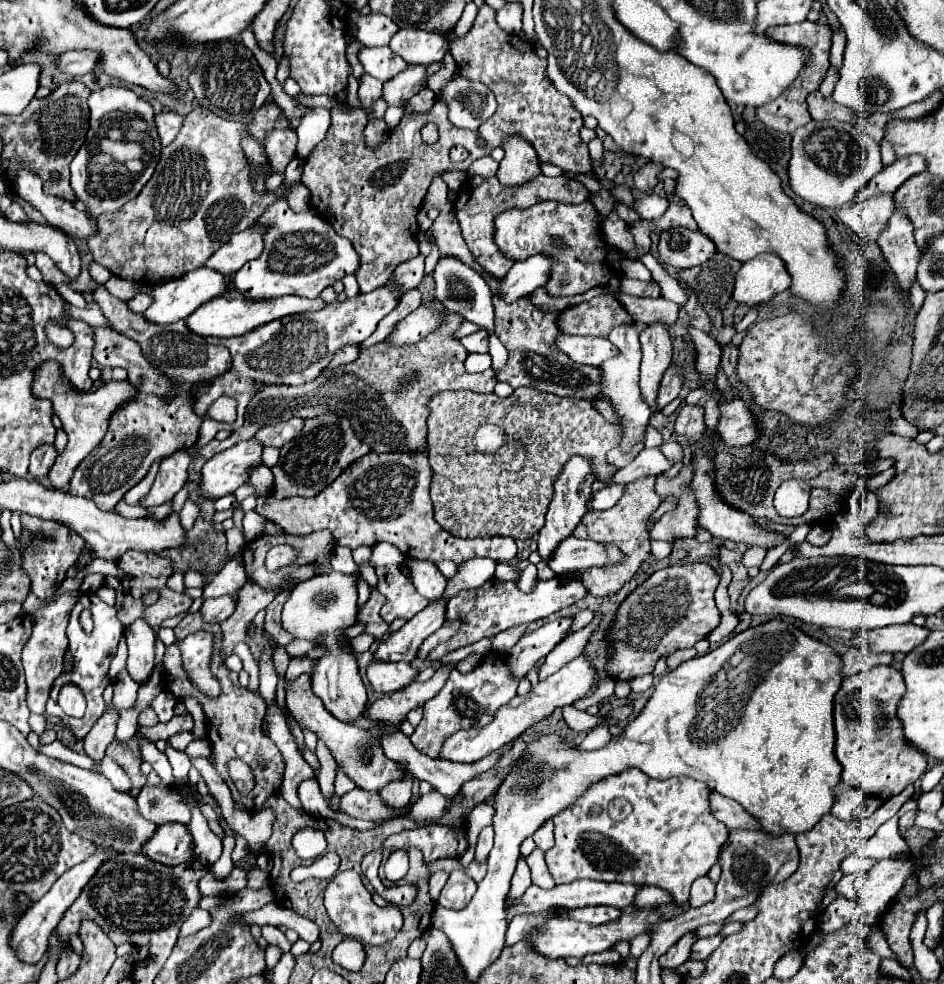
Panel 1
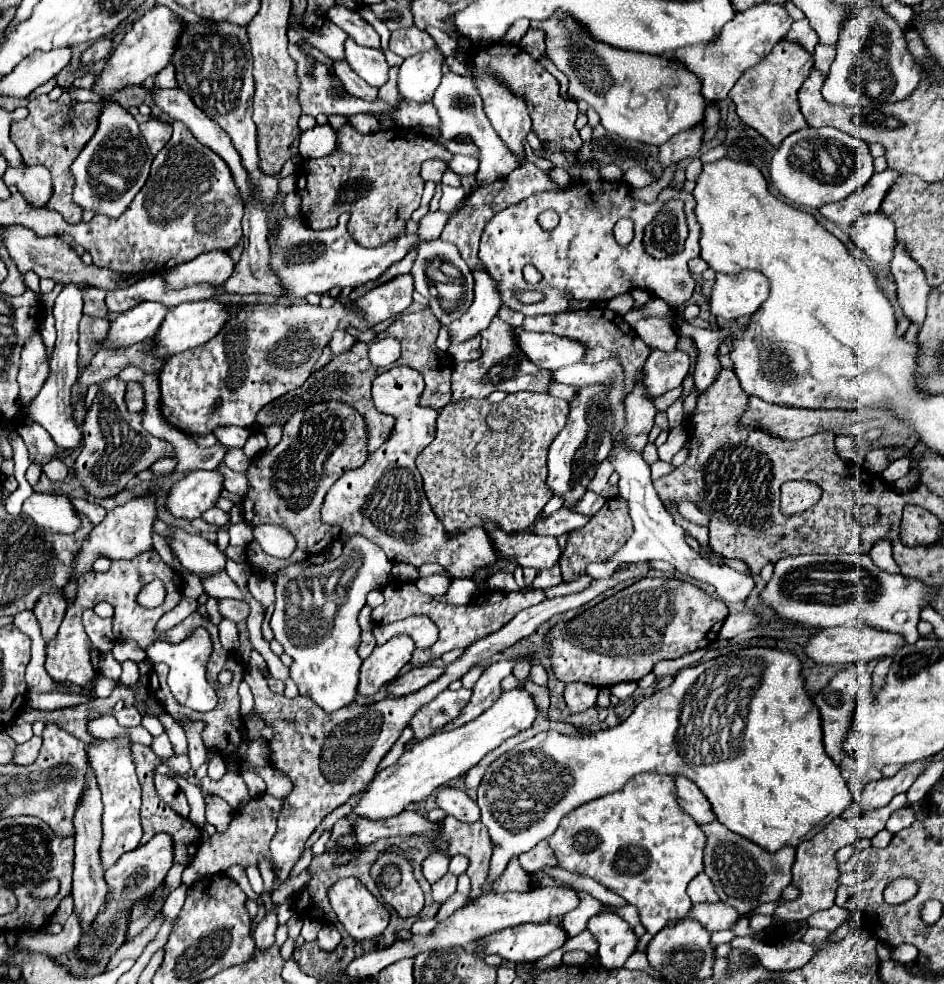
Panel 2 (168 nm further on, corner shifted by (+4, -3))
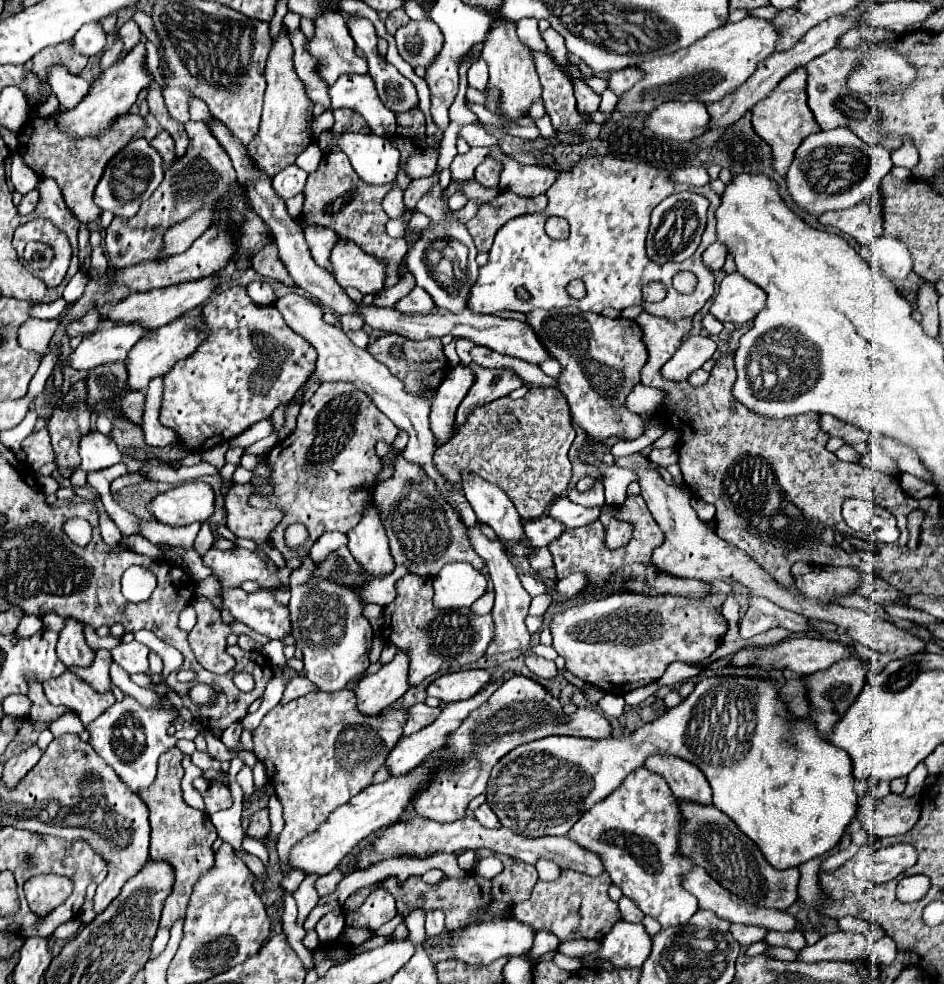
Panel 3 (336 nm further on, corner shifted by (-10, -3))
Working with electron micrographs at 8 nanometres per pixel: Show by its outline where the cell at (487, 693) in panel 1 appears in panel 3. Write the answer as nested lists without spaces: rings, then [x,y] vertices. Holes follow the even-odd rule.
[[[416,703],[408,709],[408,721],[404,725],[404,735],[412,735],[418,729],[424,729],[426,725],[434,723],[438,719],[438,713],[442,713],[442,707],[428,707],[426,703]]]

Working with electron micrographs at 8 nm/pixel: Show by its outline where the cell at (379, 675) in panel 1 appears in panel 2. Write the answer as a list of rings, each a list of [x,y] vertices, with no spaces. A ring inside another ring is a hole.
[[[422,665],[422,667],[414,667],[408,673],[404,673],[402,677],[398,677],[394,683],[388,685],[388,691],[394,693],[396,697],[402,695],[410,695],[420,691],[422,687],[430,685],[432,681],[440,679],[444,675],[442,667],[434,667],[434,665]]]

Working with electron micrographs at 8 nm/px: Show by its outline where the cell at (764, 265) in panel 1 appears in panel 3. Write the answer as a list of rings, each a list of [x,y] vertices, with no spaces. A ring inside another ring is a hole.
[[[734,271],[722,279],[710,311],[722,323],[730,321],[742,325],[752,321],[764,303],[766,293],[752,281],[746,281],[746,277],[742,277],[738,271]]]

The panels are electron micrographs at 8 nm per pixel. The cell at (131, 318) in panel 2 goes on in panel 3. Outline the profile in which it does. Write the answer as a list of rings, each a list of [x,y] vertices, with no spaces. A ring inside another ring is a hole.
[[[140,325],[102,327],[98,333],[82,339],[82,343],[70,353],[68,363],[74,369],[94,369],[104,363],[126,361],[126,353],[130,353],[146,333],[150,333],[150,329],[142,329]]]

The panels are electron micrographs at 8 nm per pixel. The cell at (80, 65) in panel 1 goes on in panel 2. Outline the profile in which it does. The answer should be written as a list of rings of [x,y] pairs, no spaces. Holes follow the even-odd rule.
[[[102,37],[88,51],[82,53],[82,65],[96,63],[96,61],[104,59],[106,55],[110,55],[110,51],[112,51],[112,39],[110,37]]]

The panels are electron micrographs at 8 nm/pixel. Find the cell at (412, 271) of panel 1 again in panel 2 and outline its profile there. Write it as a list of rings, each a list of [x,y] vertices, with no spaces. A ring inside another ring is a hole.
[[[400,275],[380,287],[368,291],[358,301],[350,301],[360,311],[352,311],[342,303],[334,303],[330,309],[314,307],[308,303],[302,305],[262,305],[262,303],[242,303],[240,309],[230,311],[230,319],[224,323],[220,333],[212,337],[208,343],[198,345],[196,349],[188,349],[176,357],[170,357],[164,363],[164,371],[160,371],[160,411],[162,417],[186,435],[206,435],[222,425],[238,425],[252,427],[256,423],[258,411],[282,397],[284,393],[296,389],[310,377],[310,369],[320,357],[320,349],[330,343],[332,333],[336,329],[346,331],[348,327],[356,327],[360,331],[370,329],[372,325],[386,321],[394,315],[404,313],[412,303],[412,275]]]

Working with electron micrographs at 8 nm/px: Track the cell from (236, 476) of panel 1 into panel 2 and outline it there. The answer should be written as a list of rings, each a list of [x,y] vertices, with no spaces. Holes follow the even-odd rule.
[[[192,471],[184,479],[176,481],[166,497],[166,509],[174,517],[196,519],[204,511],[216,505],[220,491],[224,487],[224,477],[214,471]]]

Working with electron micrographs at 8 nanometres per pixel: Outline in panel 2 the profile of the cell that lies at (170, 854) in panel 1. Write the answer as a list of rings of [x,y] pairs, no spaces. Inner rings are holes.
[[[160,833],[160,835],[152,837],[152,841],[148,841],[148,845],[132,849],[132,853],[124,853],[124,857],[120,857],[120,861],[116,861],[116,865],[112,865],[106,871],[106,883],[110,887],[106,907],[104,907],[104,911],[100,911],[96,915],[90,931],[84,933],[76,945],[74,953],[78,955],[80,961],[94,963],[94,965],[108,965],[110,957],[126,943],[128,919],[130,919],[134,903],[138,903],[140,899],[154,893],[162,885],[170,867],[172,867],[172,839],[164,837],[164,833]]]

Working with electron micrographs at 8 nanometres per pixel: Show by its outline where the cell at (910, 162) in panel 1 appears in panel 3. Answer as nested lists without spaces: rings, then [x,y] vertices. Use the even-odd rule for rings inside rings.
[[[864,199],[850,209],[826,211],[820,215],[820,223],[840,229],[866,247],[872,247],[872,243],[882,235],[882,213],[874,211],[872,199]]]

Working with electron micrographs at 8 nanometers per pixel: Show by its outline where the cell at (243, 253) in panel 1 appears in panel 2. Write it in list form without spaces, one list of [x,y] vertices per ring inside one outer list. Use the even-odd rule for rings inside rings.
[[[204,253],[184,265],[176,265],[162,273],[168,291],[192,287],[192,285],[212,285],[220,287],[232,275],[234,261],[230,253]]]

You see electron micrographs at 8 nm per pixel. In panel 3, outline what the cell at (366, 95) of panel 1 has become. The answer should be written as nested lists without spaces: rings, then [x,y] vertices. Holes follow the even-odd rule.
[[[326,9],[324,15],[318,17],[314,23],[316,23],[316,33],[314,33],[314,39],[308,41],[308,51],[318,59],[318,71],[328,85],[332,85],[342,73],[366,73],[368,71],[366,61],[354,53],[354,39],[350,37],[346,29],[346,21],[338,11]]]

